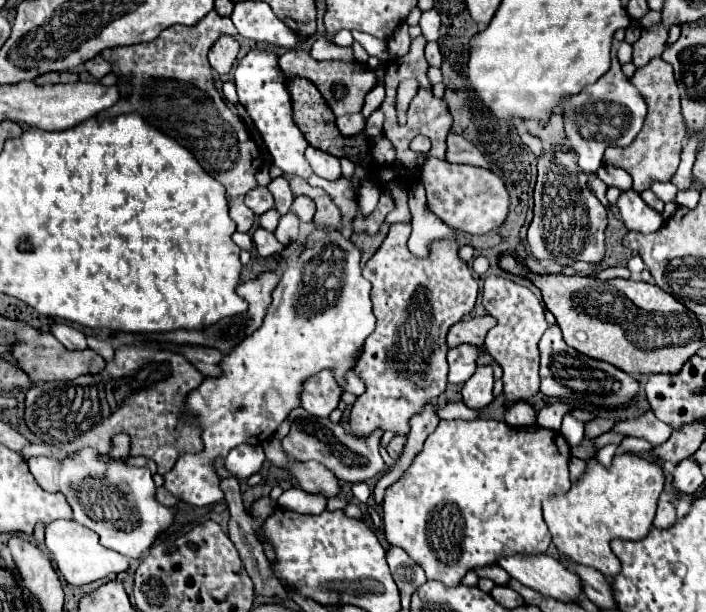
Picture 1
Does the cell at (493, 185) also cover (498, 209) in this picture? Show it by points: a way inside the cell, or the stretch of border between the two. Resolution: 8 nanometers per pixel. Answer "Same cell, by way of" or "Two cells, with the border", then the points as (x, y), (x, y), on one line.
Same cell, by way of (501, 197)

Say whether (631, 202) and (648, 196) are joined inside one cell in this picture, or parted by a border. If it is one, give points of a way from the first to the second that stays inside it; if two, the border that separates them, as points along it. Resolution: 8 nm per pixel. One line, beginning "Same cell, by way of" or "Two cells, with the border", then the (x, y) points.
Two cells, with the border (639, 193), (641, 199), (643, 199), (643, 201), (649, 207), (651, 207), (651, 209), (654, 209), (655, 211), (657, 211), (657, 213), (661, 213)

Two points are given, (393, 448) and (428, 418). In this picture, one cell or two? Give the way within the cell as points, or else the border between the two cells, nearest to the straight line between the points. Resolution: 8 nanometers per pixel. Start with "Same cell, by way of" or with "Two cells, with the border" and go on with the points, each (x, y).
Two cells, with the border (397, 460), (400, 459), (400, 454), (403, 454), (403, 449), (405, 443), (407, 442), (407, 436)

